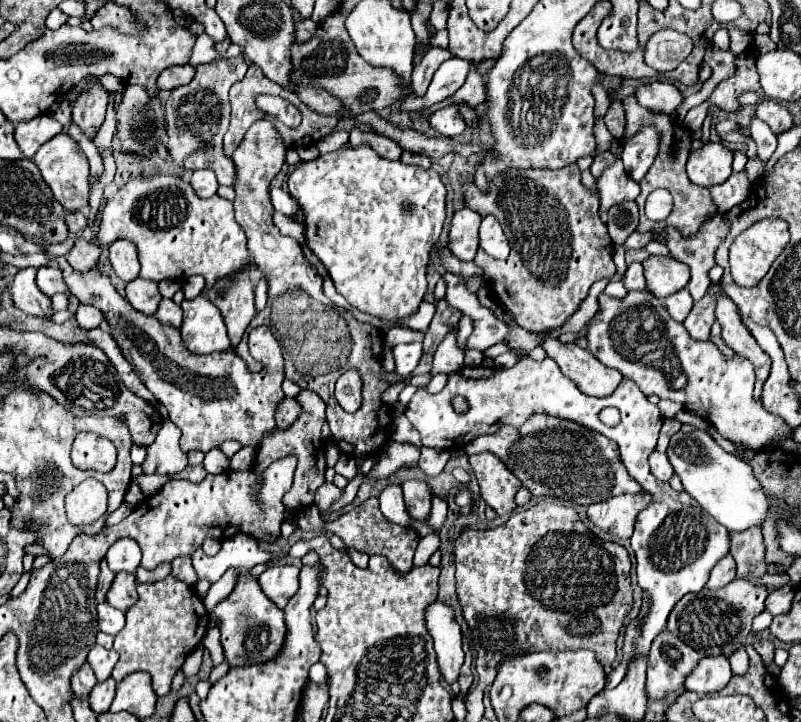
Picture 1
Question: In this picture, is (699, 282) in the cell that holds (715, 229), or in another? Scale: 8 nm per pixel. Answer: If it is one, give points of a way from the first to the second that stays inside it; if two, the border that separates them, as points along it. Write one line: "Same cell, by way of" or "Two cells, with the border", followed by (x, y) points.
Same cell, by way of (702, 252), (697, 266)

